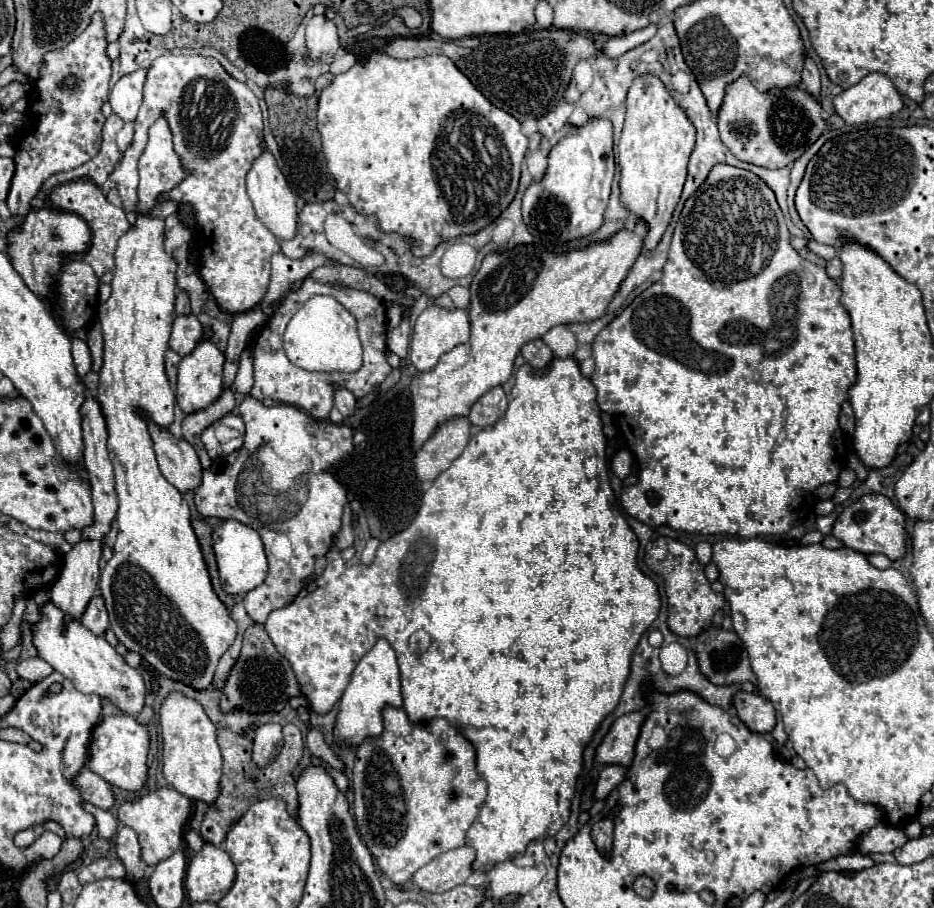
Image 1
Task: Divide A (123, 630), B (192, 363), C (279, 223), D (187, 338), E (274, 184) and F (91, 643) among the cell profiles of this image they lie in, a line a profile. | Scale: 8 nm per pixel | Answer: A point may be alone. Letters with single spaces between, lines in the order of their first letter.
A
B
C E
D
F

